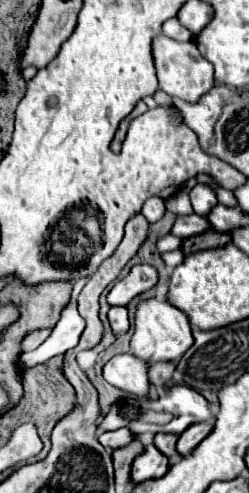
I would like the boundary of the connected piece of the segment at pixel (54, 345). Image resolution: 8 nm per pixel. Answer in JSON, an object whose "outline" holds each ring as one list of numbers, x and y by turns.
{"outline":[[88,277,80,278,74,283,71,300,63,308,59,322,51,330,51,336,37,350,27,352,27,360,19,360,21,370,31,368,41,362,47,362,49,358,53,358,57,354,65,354,67,350,71,350,79,342,79,336,85,328,85,320,77,314,77,298,88,279]]}

